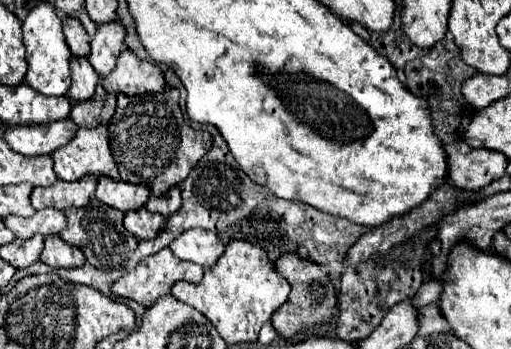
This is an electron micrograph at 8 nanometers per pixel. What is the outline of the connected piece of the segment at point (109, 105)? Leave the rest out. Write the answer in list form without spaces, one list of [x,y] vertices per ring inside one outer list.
[[[99,91],[87,101],[71,101],[71,119],[79,127],[97,127],[101,123],[109,123],[115,113],[115,93]]]

